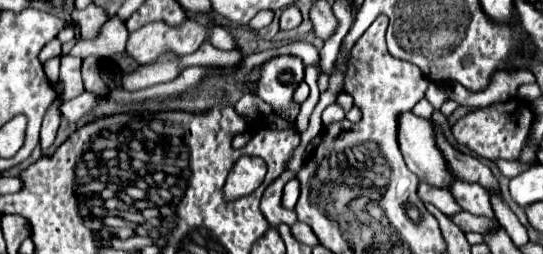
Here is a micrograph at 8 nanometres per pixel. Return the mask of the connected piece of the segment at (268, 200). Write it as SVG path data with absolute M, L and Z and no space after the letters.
M288 170L288 172L284 172L278 180L274 180L274 182L264 190L262 210L264 210L266 220L272 222L274 226L278 226L278 224L288 224L288 226L292 226L292 224L296 222L296 212L282 208L282 202L280 202L284 184L286 184L290 178L294 178L294 172Z

